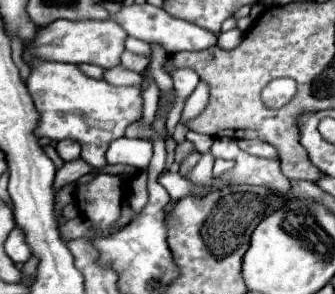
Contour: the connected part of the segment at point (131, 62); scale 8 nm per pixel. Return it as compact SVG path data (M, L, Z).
M124 51L122 55L122 67L128 69L128 71L136 71L136 73L142 73L148 65L148 59L146 57L140 57L140 55L134 55L130 51Z

